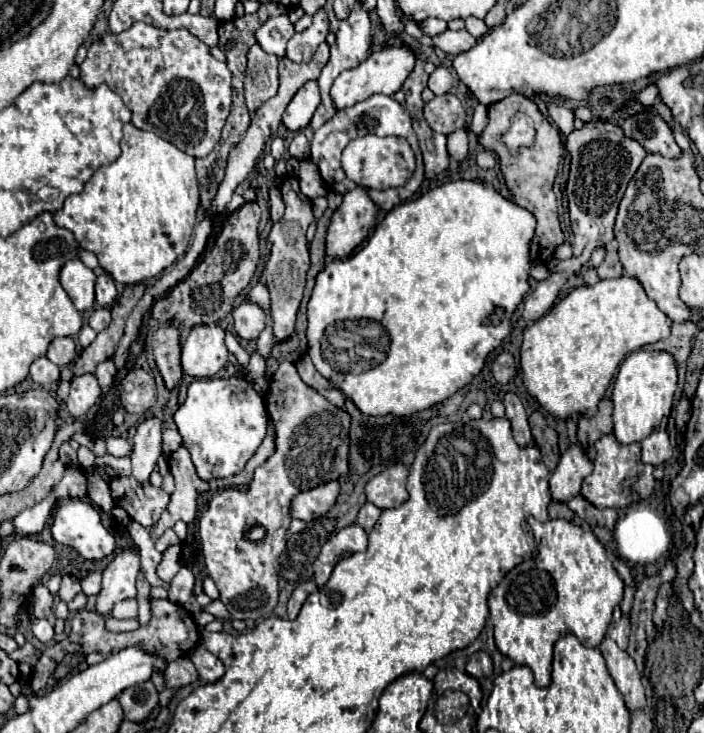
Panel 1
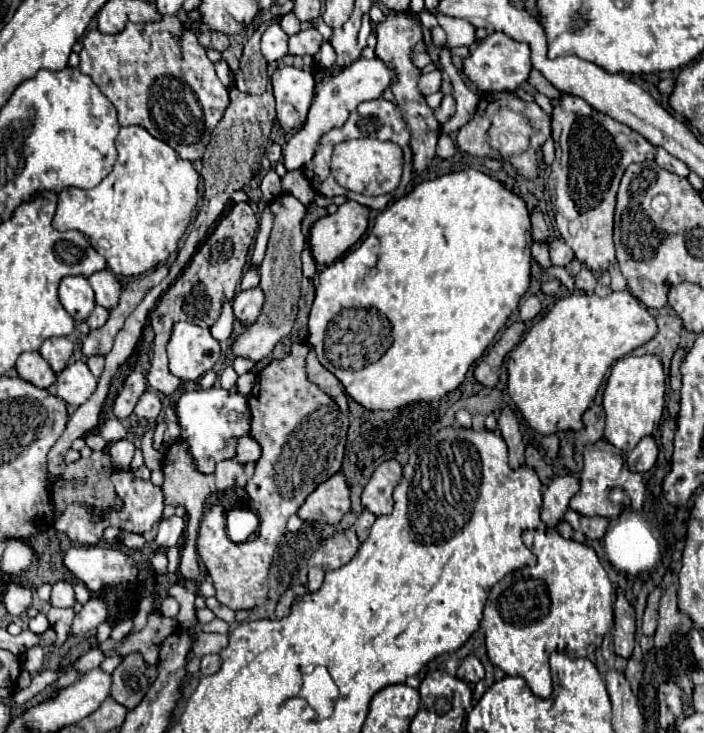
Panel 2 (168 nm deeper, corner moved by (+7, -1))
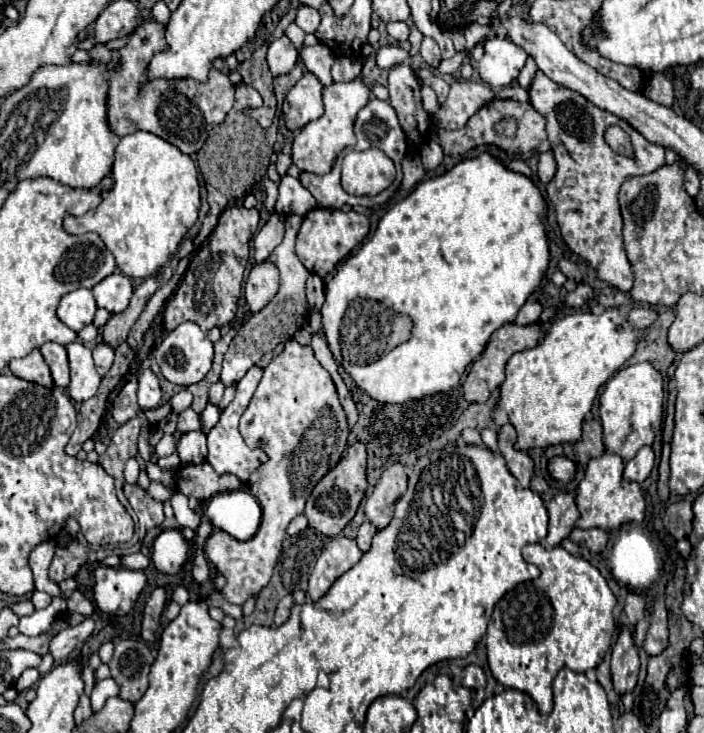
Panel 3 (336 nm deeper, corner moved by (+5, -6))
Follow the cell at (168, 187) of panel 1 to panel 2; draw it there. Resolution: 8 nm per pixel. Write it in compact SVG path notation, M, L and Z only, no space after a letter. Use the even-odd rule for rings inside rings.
M140 125L122 127L116 137L116 149L118 149L118 159L112 173L104 177L96 187L88 191L68 187L58 193L54 227L58 231L70 231L70 229L82 231L88 237L90 245L106 259L108 269L114 275L138 277L150 271L152 267L158 267L158 263L164 263L170 257L170 253L178 249L180 237L190 225L192 213L198 203L200 177L190 161L176 155L176 151L168 143L152 137Z

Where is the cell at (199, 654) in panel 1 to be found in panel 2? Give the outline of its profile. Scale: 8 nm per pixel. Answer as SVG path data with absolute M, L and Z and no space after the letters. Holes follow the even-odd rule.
M206 655L202 659L202 665L200 665L200 673L202 675L214 675L222 665L222 659L218 655Z

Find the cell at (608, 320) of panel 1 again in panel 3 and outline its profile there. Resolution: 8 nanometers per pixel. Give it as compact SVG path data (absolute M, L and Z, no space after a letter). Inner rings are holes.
M634 306L622 314L618 308L606 308L602 314L576 312L566 318L554 320L546 336L528 350L516 352L506 364L506 380L500 386L498 408L504 408L518 432L518 450L548 448L564 442L578 442L582 438L582 422L590 412L598 388L636 352L638 342L644 338L646 328L656 320L656 312L644 306Z

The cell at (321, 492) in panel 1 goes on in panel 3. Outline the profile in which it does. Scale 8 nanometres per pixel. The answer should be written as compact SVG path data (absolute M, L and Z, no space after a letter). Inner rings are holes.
M356 442L348 446L346 458L342 458L314 488L312 496L306 502L304 516L308 518L308 526L326 536L338 536L344 526L354 518L358 504L366 490L366 448L364 444Z

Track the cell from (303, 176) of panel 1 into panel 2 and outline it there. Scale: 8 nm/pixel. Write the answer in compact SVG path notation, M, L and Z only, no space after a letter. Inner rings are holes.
M300 169L286 173L286 177L282 179L282 193L294 195L304 205L308 205L316 197L316 191L312 189L310 181L306 179L306 175Z

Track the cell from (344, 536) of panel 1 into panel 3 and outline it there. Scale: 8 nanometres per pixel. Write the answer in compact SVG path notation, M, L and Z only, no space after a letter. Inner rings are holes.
M346 536L332 538L332 542L322 550L310 572L310 586L306 594L312 600L320 600L334 584L334 580L338 580L344 572L348 572L354 564L358 564L360 558L362 552L358 550L354 540Z

